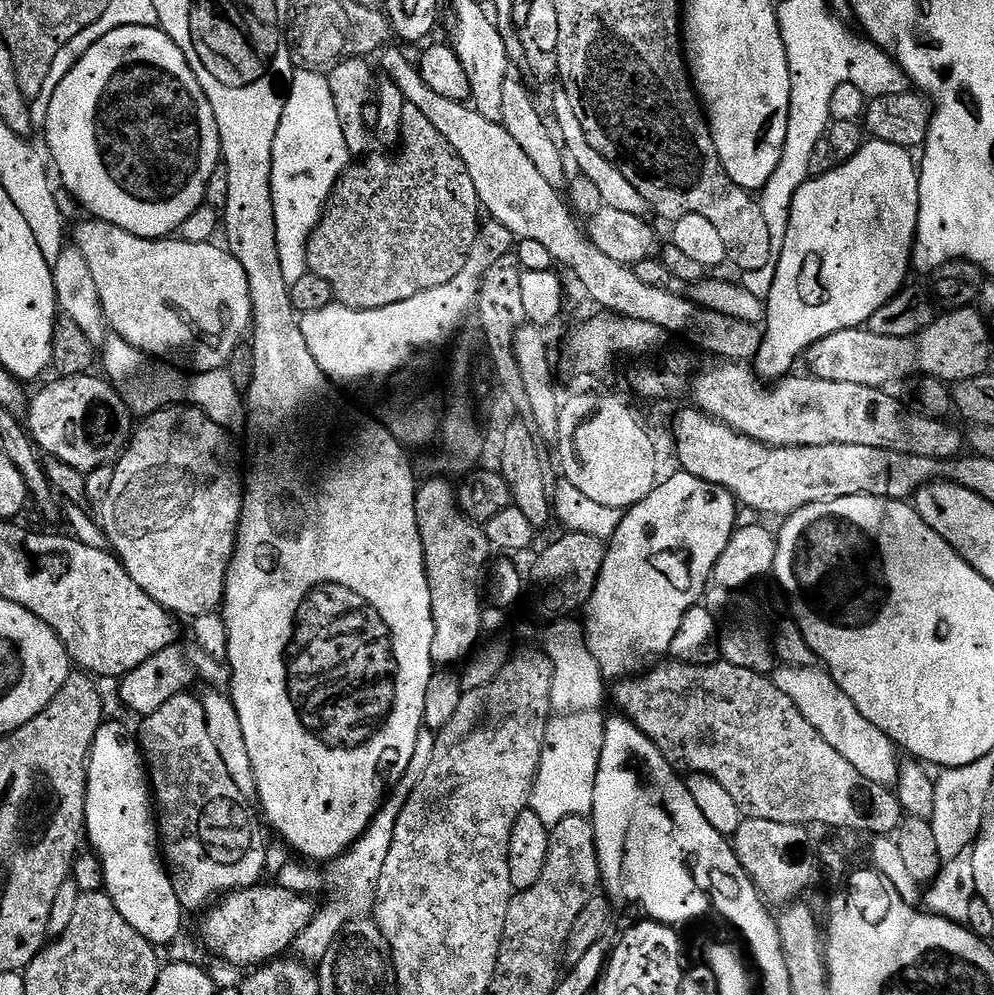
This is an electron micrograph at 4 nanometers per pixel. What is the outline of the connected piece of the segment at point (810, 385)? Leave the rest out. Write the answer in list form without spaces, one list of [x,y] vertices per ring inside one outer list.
[[[716,362],[713,368],[695,373],[690,384],[691,403],[708,416],[722,422],[727,428],[741,432],[746,438],[769,444],[771,448],[797,448],[798,446],[874,446],[894,450],[902,454],[914,454],[918,458],[955,460],[965,451],[966,436],[963,431],[951,428],[951,423],[919,416],[904,407],[882,388],[854,386],[854,382],[826,382],[817,376],[789,374],[771,386],[762,386],[755,371],[744,362]]]

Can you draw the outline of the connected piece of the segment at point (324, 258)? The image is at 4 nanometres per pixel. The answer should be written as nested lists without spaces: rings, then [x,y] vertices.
[[[405,103],[402,110],[402,130],[400,131],[398,151],[395,154],[380,155],[384,156],[369,155],[363,162],[353,163],[348,171],[341,176],[336,184],[336,189],[332,192],[332,197],[328,199],[318,226],[312,231],[312,237],[308,240],[308,270],[318,274],[318,278],[330,282],[330,290],[335,303],[352,307],[355,311],[377,310],[378,307],[391,306],[414,298],[424,290],[445,286],[446,282],[450,282],[452,278],[461,273],[467,255],[470,254],[471,246],[474,245],[475,236],[478,235],[482,225],[482,205],[474,190],[474,181],[470,179],[470,170],[466,170],[466,162],[462,162],[462,158],[458,158],[454,146],[450,146],[450,142],[446,142],[446,138],[442,138],[442,134],[438,134],[437,128],[426,119],[426,114],[422,114],[422,110],[418,110],[418,106]]]

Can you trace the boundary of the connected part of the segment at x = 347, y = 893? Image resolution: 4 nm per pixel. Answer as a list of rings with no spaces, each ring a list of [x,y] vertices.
[[[421,730],[418,734],[417,756],[410,758],[410,766],[406,774],[391,789],[390,795],[381,804],[380,811],[372,819],[367,830],[360,835],[360,839],[355,840],[351,849],[342,853],[337,860],[327,861],[323,865],[324,873],[316,869],[319,867],[309,866],[304,862],[296,862],[300,864],[284,862],[279,865],[279,868],[284,871],[284,878],[288,884],[294,885],[295,888],[302,888],[306,894],[324,891],[328,895],[328,905],[317,911],[310,926],[306,926],[304,933],[296,939],[294,952],[301,961],[319,962],[326,954],[326,950],[334,946],[334,942],[340,937],[345,926],[353,924],[356,920],[365,919],[376,905],[378,878],[382,878],[382,866],[386,866],[386,857],[390,854],[390,842],[394,834],[397,814],[408,800],[408,795],[416,788],[419,772],[425,772],[429,765],[428,760],[421,759],[420,756],[429,751],[433,740],[433,733]]]

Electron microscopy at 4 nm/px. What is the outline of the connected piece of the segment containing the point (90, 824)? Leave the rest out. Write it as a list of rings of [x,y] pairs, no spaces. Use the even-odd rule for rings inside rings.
[[[109,719],[101,724],[88,755],[88,793],[84,811],[84,831],[86,840],[92,843],[91,851],[100,859],[104,871],[104,889],[118,906],[118,914],[142,934],[152,944],[163,946],[172,944],[180,936],[186,913],[180,907],[178,894],[168,874],[166,861],[162,855],[162,837],[158,831],[158,820],[154,815],[154,797],[148,770],[144,763],[144,753],[140,751],[137,737],[121,721]]]

